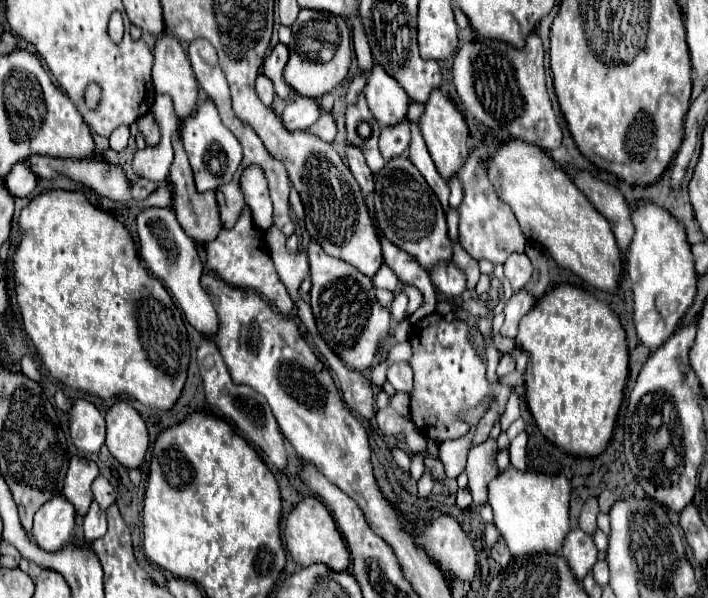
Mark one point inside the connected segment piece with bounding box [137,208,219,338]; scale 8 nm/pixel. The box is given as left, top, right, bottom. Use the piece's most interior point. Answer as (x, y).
(170, 254)

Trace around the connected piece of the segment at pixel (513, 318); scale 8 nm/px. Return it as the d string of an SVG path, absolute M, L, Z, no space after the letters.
M525 290L513 294L511 300L505 304L505 322L501 326L501 336L513 338L517 334L519 320L533 308L533 304L535 304L533 294L525 292Z

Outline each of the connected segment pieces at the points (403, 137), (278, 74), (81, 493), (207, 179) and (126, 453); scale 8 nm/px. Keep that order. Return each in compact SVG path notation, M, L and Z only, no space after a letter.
M401 122L395 128L383 128L381 138L379 138L379 152L385 160L391 160L407 150L411 142L411 130L409 122Z
M277 44L273 52L265 58L265 64L263 64L263 74L273 82L275 92L281 98L287 98L289 94L293 94L291 88L287 88L283 80L283 68L287 64L287 56L289 56L289 48L285 44Z
M73 456L69 462L63 496L75 506L77 516L85 516L87 508L91 504L91 484L99 476L99 468L93 460L87 460L83 456Z
M211 100L203 102L197 108L197 114L183 122L181 140L183 140L185 152L187 152L191 168L193 168L197 192L215 190L217 186L227 184L231 180L231 176L235 174L237 166L241 164L241 158L243 158L241 144L235 138L235 134L227 126L223 126L223 122L219 120L217 108L215 108L215 104L211 104Z
M115 402L105 414L105 444L111 456L125 468L139 468L145 462L149 434L139 412L127 402Z

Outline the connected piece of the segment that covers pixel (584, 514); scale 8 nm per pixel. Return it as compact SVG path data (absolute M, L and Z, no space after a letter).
M589 498L587 504L583 506L581 510L581 516L579 516L579 528L587 534L593 534L597 530L597 514L599 514L599 504L597 504L597 498Z

